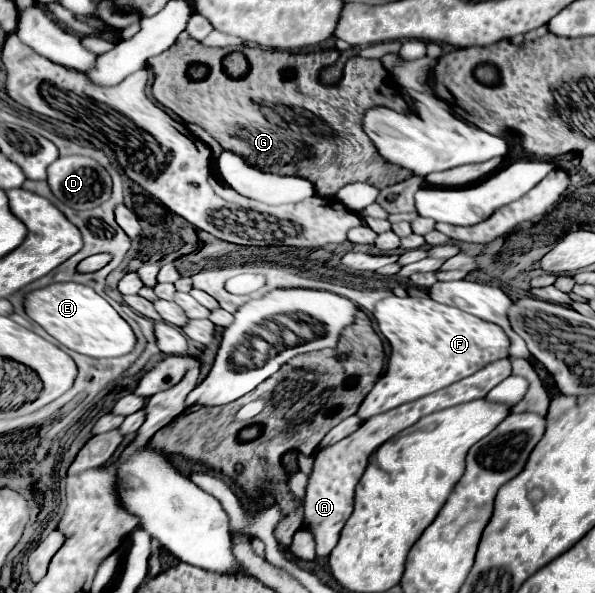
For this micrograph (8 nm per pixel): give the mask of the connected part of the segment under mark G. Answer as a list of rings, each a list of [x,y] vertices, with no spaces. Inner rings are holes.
[[[186,32],[178,36],[178,40],[162,54],[148,60],[154,70],[154,90],[152,96],[174,114],[178,114],[184,122],[196,124],[204,128],[224,150],[234,152],[248,160],[250,166],[282,174],[282,176],[302,176],[314,184],[316,194],[334,196],[342,186],[350,182],[366,182],[376,186],[378,190],[398,184],[412,176],[410,170],[402,170],[402,166],[386,162],[372,140],[362,130],[362,114],[370,106],[386,104],[394,110],[408,110],[402,96],[390,88],[390,84],[378,76],[378,72],[386,72],[380,60],[368,60],[362,56],[352,56],[342,68],[342,74],[336,78],[330,74],[330,68],[338,62],[338,50],[318,50],[318,52],[282,52],[282,50],[262,50],[262,48],[244,48],[244,56],[248,60],[248,74],[244,78],[230,78],[222,66],[222,60],[232,52],[232,48],[206,48]],[[196,64],[208,68],[204,80],[192,80],[188,70]]]

